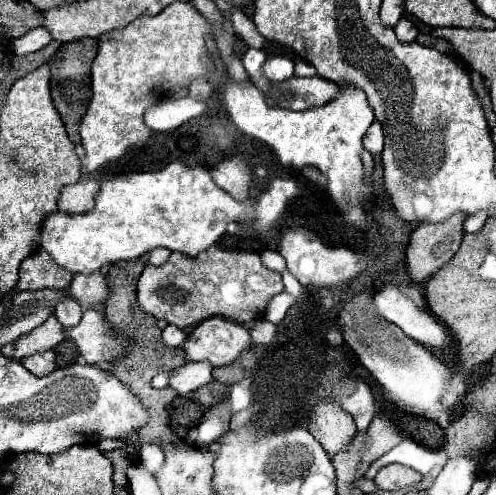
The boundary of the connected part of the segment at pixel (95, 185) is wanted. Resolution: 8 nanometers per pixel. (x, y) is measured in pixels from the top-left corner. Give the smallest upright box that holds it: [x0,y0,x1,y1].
[59,178,99,214]

